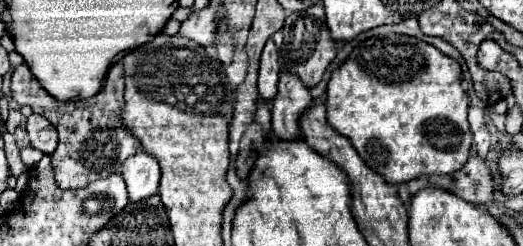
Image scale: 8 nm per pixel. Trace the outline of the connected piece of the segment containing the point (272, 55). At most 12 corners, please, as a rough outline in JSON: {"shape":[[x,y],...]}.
{"shape":[[270,39],[262,51],[258,93],[278,93],[278,49]]}

